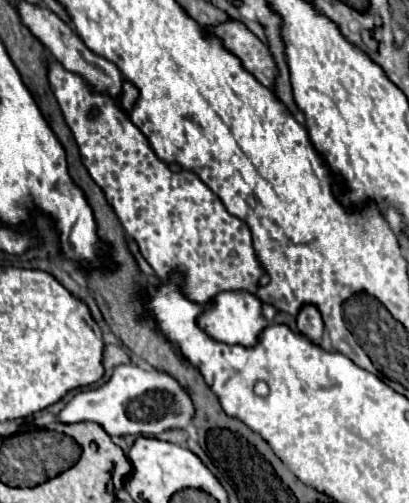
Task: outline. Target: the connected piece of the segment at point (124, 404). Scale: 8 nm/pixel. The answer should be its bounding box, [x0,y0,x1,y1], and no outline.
[59,364,195,436]

